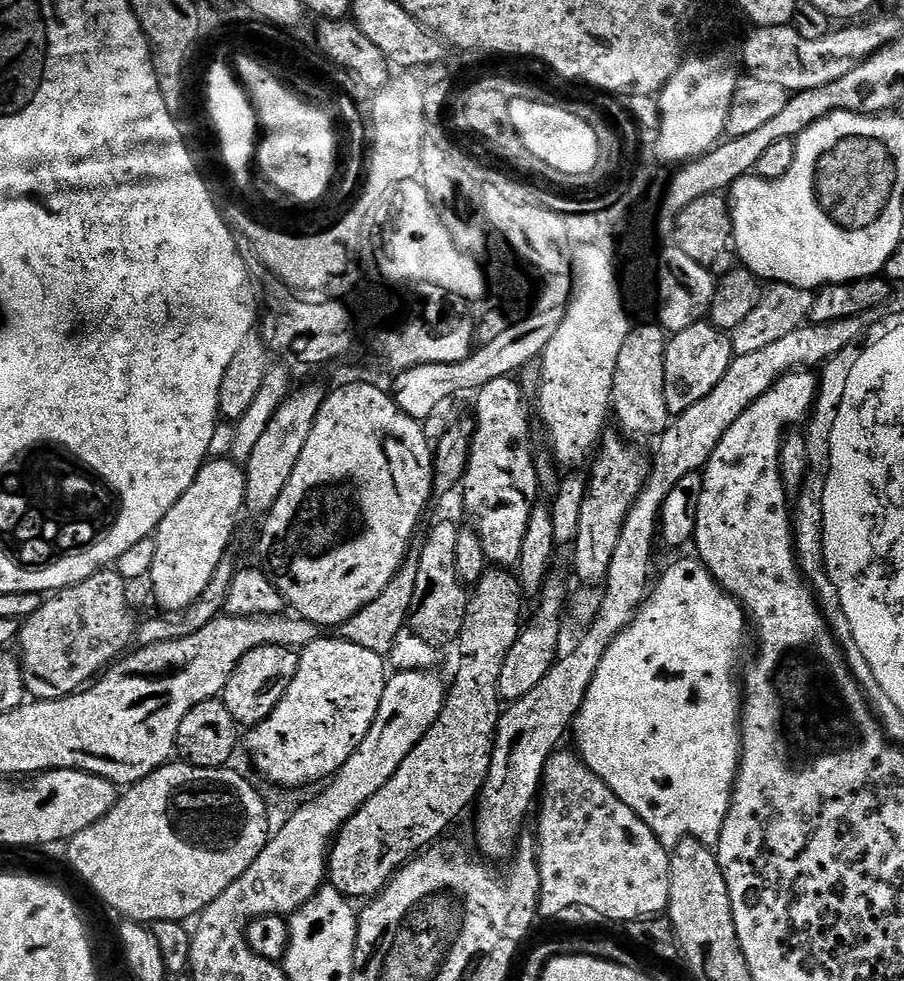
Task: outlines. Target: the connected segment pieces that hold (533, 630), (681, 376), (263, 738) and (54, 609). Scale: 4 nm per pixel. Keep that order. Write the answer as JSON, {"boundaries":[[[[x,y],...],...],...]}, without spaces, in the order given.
{"boundaries":[[[[549,579],[538,596],[540,609],[536,617],[525,623],[518,642],[510,646],[510,654],[506,654],[506,663],[502,666],[502,678],[498,678],[501,701],[511,702],[518,698],[526,698],[542,678],[551,670],[558,659],[560,648],[560,615],[565,615],[566,601],[569,599],[570,589],[560,580]]],[[[701,322],[686,326],[667,341],[665,350],[665,398],[672,414],[689,410],[706,398],[723,380],[734,359],[732,341],[719,327]]],[[[318,638],[307,644],[300,652],[298,670],[286,694],[282,694],[282,702],[274,706],[270,718],[247,733],[248,752],[257,770],[280,788],[304,788],[307,784],[335,777],[340,767],[358,750],[358,746],[362,746],[362,738],[366,738],[374,722],[374,714],[378,714],[386,683],[384,664],[386,668],[385,657],[363,646],[354,646],[354,642],[349,640]]],[[[115,570],[96,572],[86,578],[86,582],[78,582],[45,599],[42,610],[23,621],[18,632],[18,652],[22,657],[24,687],[29,697],[57,700],[63,696],[72,696],[91,685],[109,665],[119,661],[133,647],[138,636],[138,619],[128,605],[128,588],[129,581],[122,579]]]]}

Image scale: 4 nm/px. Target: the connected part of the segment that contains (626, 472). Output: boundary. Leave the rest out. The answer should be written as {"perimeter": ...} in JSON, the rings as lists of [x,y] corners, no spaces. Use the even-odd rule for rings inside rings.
{"perimeter":[[[605,439],[599,456],[600,462],[588,480],[588,493],[582,502],[580,535],[574,545],[576,576],[584,586],[600,586],[607,581],[610,564],[614,562],[614,550],[618,550],[618,540],[622,538],[622,530],[626,526],[626,518],[650,475],[649,458],[647,460],[632,444]]]}

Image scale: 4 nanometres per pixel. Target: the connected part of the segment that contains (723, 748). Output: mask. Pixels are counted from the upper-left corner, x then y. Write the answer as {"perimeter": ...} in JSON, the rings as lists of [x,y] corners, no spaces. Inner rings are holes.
{"perimeter":[[[680,560],[673,568],[668,569],[662,580],[657,579],[654,587],[649,591],[648,598],[644,605],[640,607],[639,614],[632,619],[627,630],[620,632],[618,638],[614,640],[611,646],[606,650],[606,654],[602,658],[602,662],[598,666],[598,670],[594,674],[594,682],[590,682],[590,690],[586,690],[586,698],[580,707],[580,713],[577,714],[574,721],[574,732],[576,728],[576,744],[578,755],[584,761],[584,765],[592,771],[598,778],[602,778],[602,782],[606,782],[606,786],[610,786],[612,793],[622,802],[626,802],[626,806],[630,806],[630,810],[634,810],[634,814],[638,814],[638,818],[642,818],[642,822],[646,822],[646,826],[650,826],[650,830],[654,830],[654,834],[658,838],[658,842],[662,842],[662,846],[669,850],[674,849],[685,837],[698,839],[707,846],[715,846],[720,840],[722,834],[722,826],[726,822],[726,814],[730,810],[730,802],[732,801],[732,793],[736,786],[736,774],[740,771],[740,710],[742,707],[742,692],[738,687],[736,676],[736,667],[740,664],[740,655],[744,652],[744,620],[746,624],[746,608],[734,596],[729,596],[723,587],[718,583],[715,576],[708,571],[707,564],[696,560]]]}

